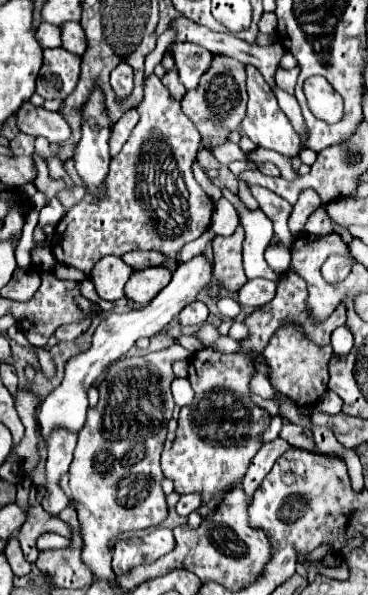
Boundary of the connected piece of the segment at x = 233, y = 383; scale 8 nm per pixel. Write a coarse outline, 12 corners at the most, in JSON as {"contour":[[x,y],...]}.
{"contour":[[204,348],[162,452],[178,494],[222,498],[270,416],[254,364]]}

